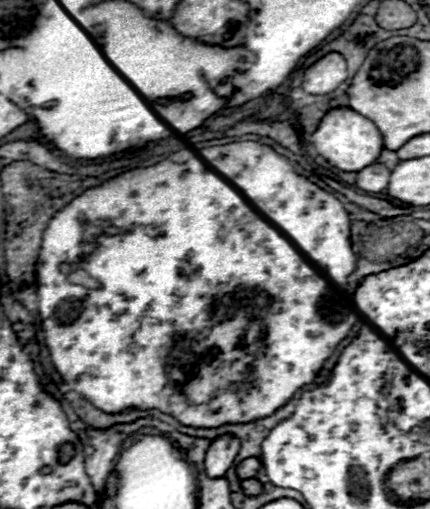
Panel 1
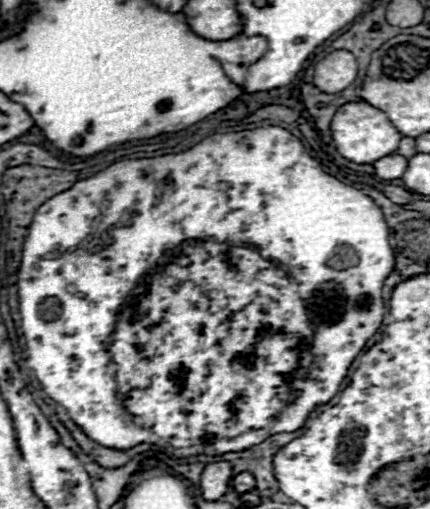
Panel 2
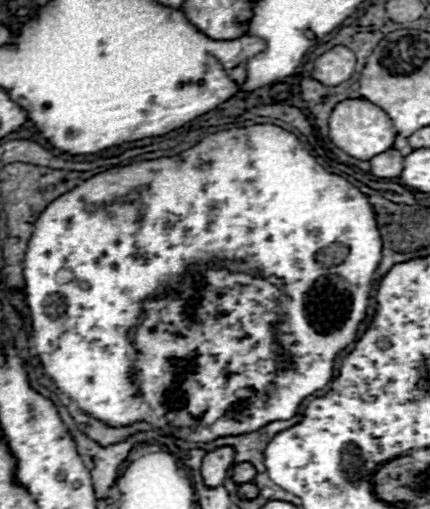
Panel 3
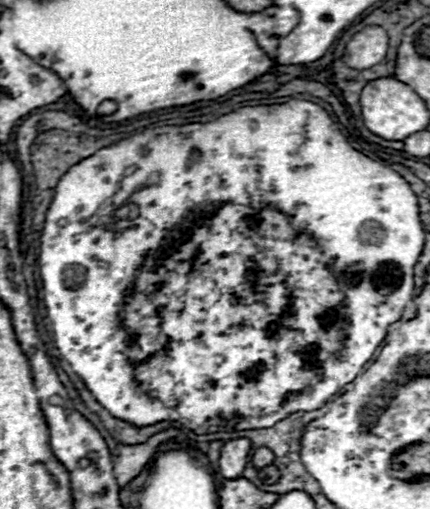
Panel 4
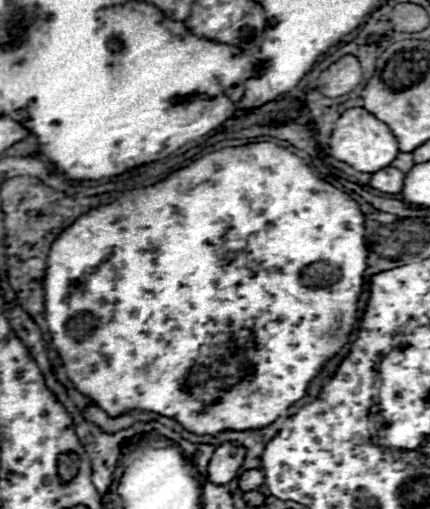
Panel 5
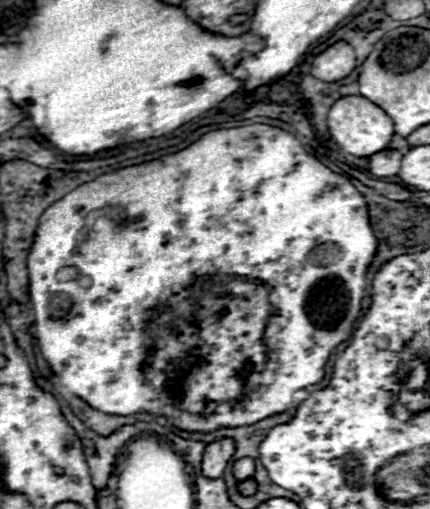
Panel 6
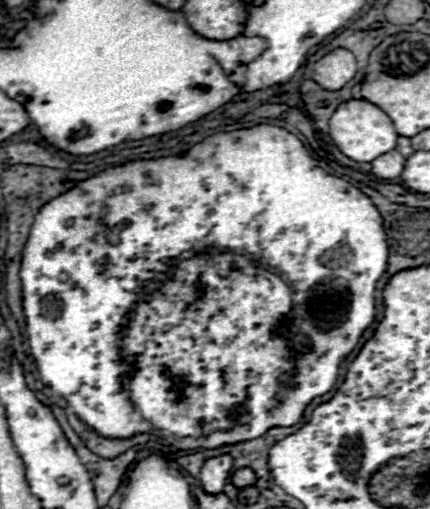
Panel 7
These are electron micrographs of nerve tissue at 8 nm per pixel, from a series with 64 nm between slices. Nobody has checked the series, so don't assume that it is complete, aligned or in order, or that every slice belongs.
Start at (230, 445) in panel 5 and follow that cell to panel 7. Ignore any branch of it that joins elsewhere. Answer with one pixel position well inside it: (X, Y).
(217, 470)

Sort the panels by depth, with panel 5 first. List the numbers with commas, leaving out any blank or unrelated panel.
5, 1, 6, 3, 7, 2, 4

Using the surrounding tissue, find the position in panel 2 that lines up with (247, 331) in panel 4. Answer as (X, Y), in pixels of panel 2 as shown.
(225, 361)

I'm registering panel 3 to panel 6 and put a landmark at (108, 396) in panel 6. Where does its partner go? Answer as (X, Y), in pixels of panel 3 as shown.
(108, 396)

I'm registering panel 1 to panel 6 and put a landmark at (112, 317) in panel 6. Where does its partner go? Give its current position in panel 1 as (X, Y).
(116, 323)

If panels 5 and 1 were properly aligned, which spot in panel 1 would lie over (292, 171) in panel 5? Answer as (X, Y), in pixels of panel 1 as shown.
(273, 170)

